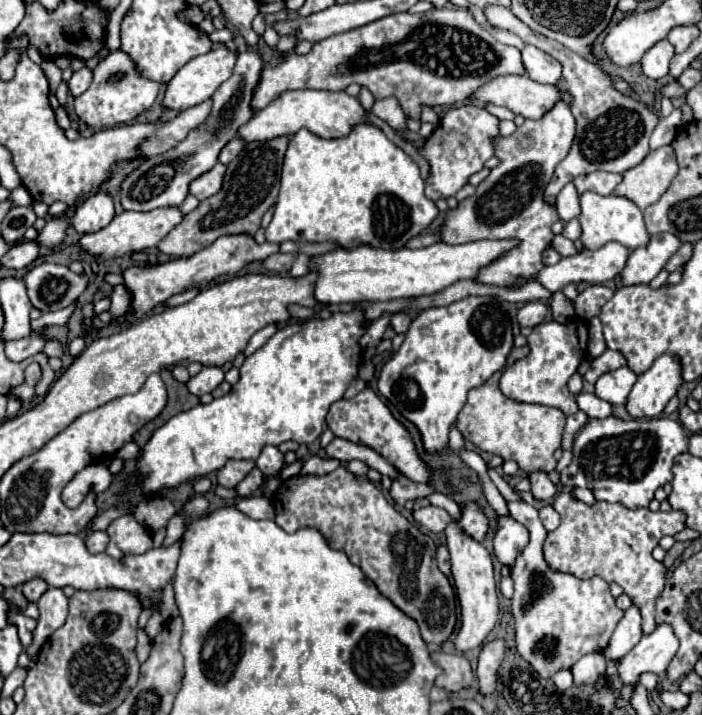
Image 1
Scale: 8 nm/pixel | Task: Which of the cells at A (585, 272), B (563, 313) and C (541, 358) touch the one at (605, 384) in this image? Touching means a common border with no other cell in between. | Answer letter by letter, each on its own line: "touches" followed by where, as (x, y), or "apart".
A: apart
B: apart
C: apart

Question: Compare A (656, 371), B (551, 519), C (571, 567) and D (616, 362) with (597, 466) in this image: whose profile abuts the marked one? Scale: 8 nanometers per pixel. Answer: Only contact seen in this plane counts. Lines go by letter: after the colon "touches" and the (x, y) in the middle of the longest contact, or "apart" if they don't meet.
A: touches (647, 417)
B: apart
C: touches (622, 504)
D: apart

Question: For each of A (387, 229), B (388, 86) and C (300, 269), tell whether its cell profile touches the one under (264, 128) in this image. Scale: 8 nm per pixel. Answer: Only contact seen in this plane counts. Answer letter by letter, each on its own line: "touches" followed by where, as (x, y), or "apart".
A: touches (325, 137)
B: touches (299, 89)
C: apart

